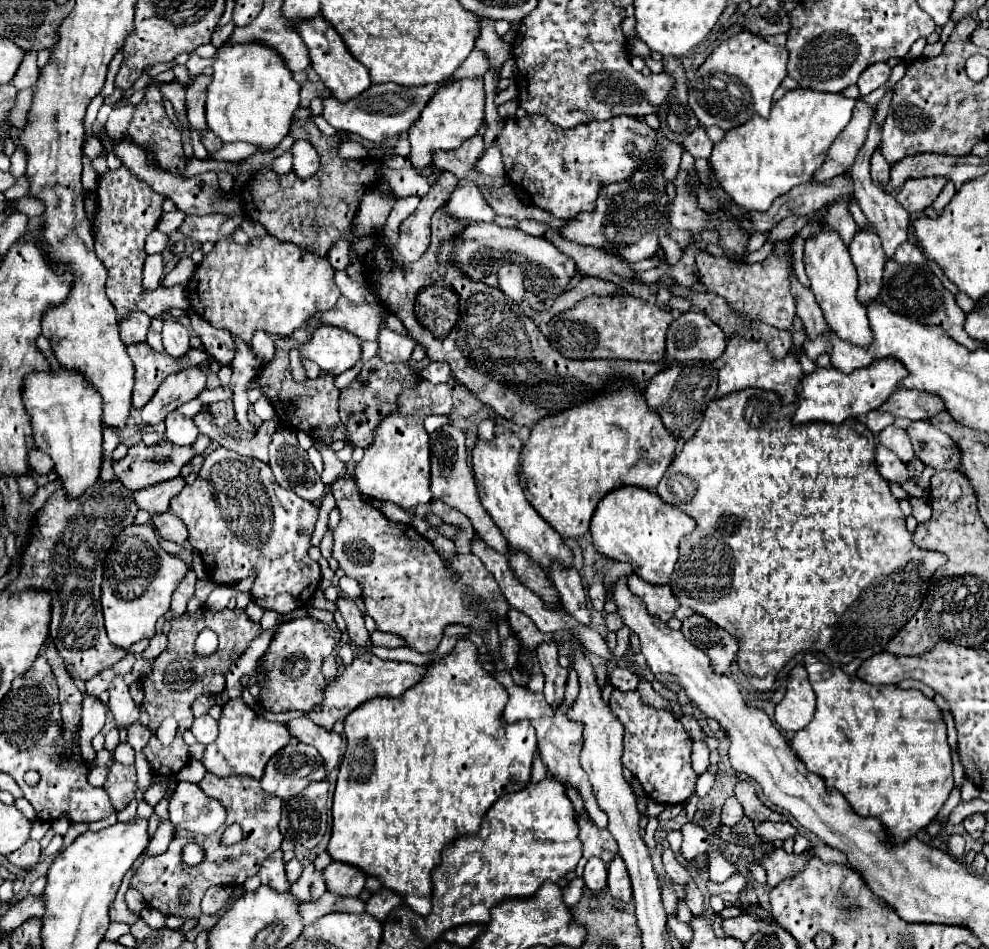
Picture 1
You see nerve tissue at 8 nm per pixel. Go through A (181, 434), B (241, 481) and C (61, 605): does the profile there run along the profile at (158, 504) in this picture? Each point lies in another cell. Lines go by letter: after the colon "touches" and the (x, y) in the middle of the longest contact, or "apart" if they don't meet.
A: apart
B: touches (175, 495)
C: touches (134, 501)

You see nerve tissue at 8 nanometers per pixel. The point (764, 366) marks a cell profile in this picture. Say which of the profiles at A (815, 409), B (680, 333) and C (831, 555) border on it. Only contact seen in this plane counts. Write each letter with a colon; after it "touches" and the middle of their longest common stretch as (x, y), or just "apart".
A: touches (798, 389)
B: touches (722, 352)
C: touches (758, 388)

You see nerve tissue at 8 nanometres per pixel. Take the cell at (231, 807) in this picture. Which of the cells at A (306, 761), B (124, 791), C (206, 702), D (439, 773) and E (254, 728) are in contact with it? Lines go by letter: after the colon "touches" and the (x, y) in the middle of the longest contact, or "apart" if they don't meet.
A: touches (269, 792)
B: apart
C: apart
D: apart
E: touches (232, 775)

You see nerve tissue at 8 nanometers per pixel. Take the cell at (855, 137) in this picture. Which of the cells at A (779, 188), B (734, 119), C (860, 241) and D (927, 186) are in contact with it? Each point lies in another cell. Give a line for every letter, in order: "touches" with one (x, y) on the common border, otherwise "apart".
A: touches (834, 138)
B: apart
C: apart
D: apart

